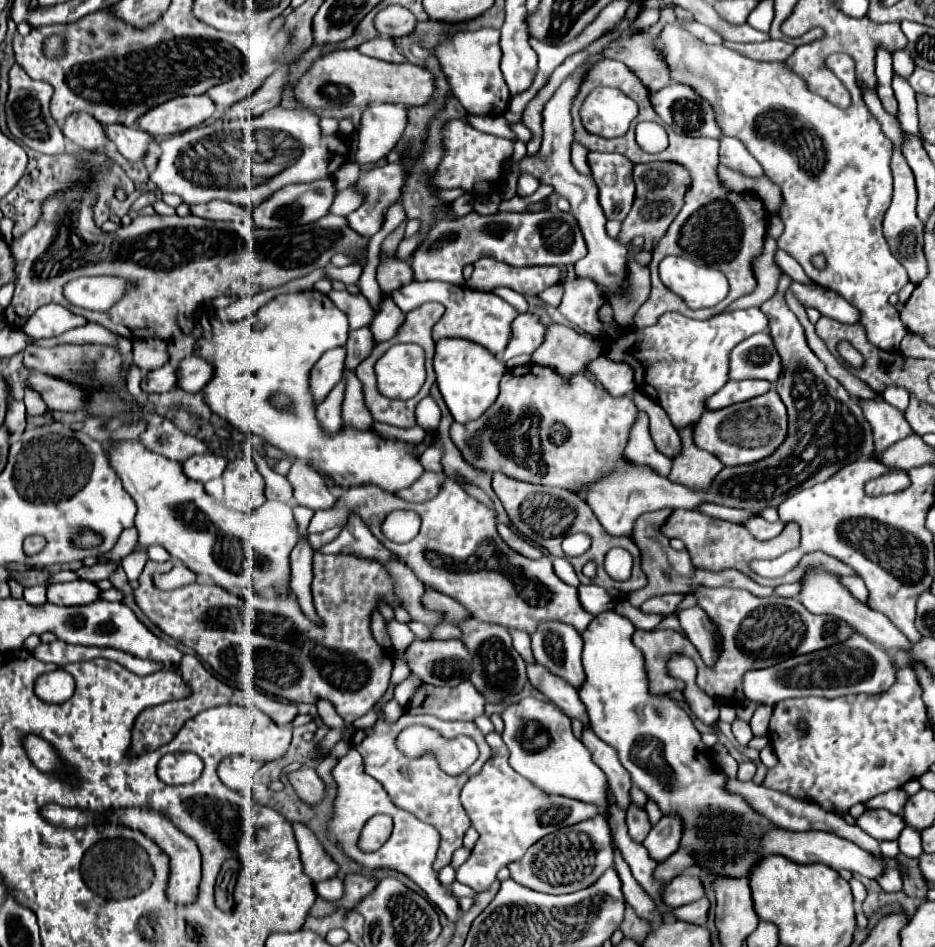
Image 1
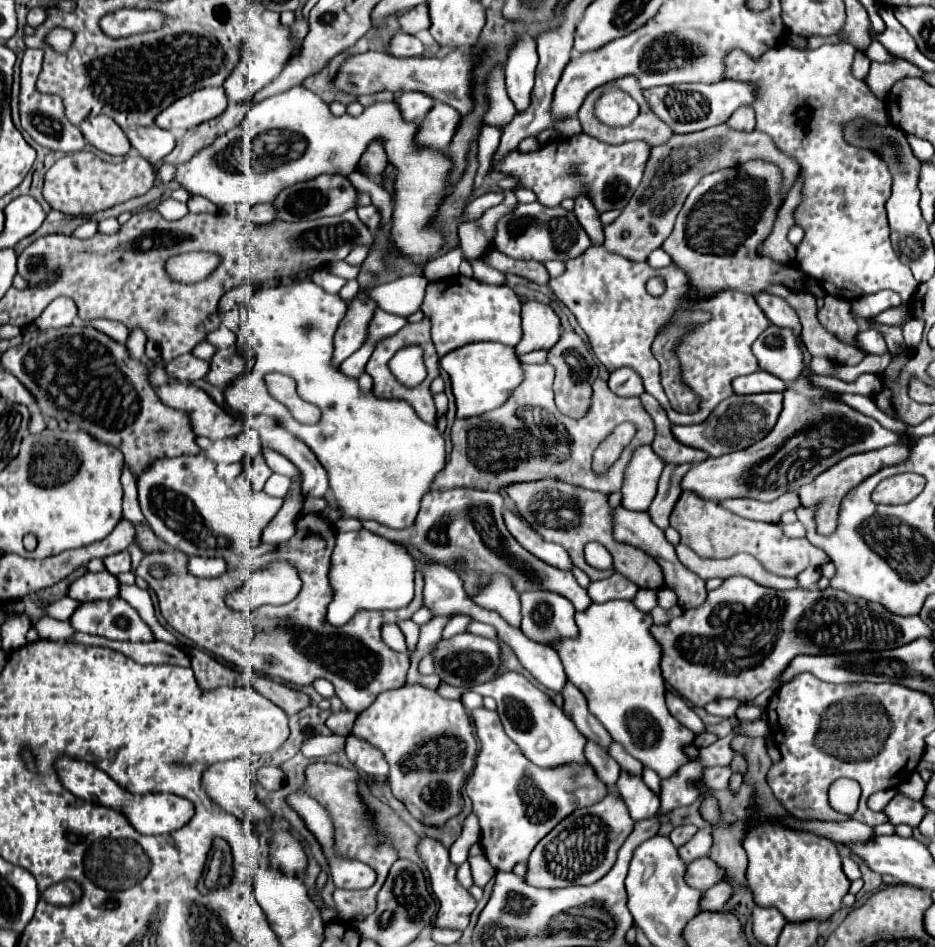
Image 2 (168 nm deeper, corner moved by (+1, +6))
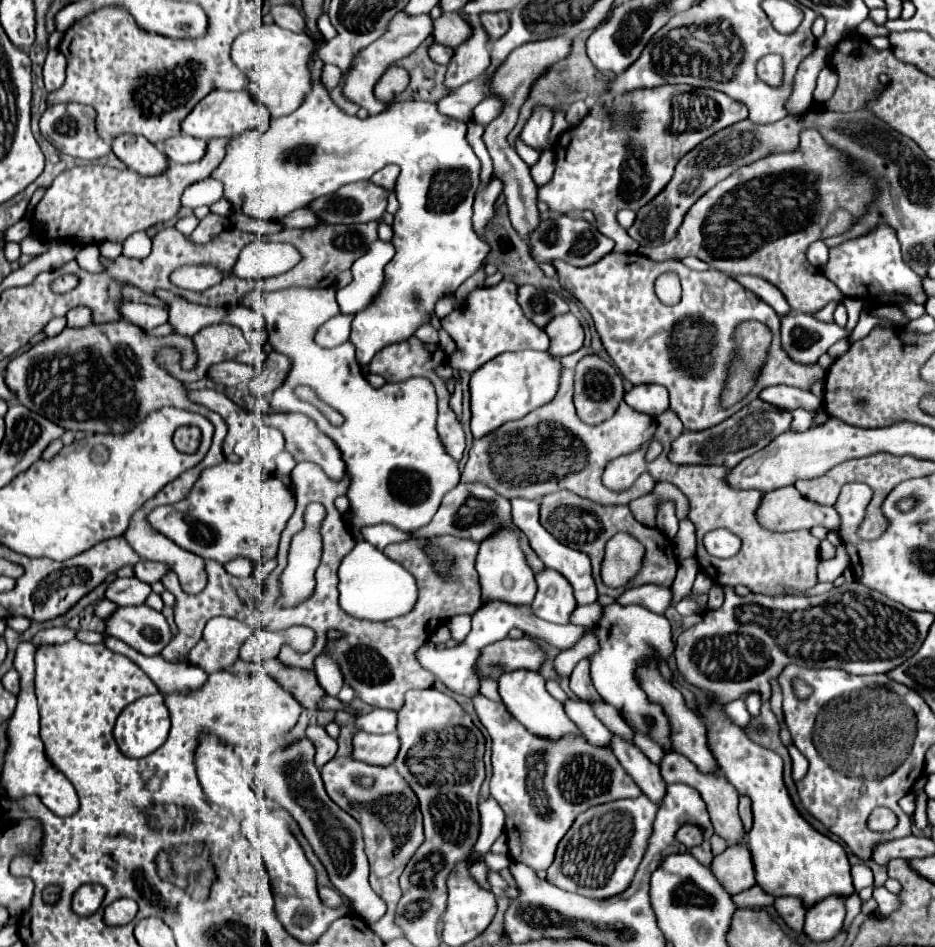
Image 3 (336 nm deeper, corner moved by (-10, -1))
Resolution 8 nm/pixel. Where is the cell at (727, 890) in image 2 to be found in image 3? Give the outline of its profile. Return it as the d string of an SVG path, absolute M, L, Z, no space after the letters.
M752 886L740 894L734 896L736 906L738 908L764 908L764 906L772 906L774 898L768 896L760 886Z

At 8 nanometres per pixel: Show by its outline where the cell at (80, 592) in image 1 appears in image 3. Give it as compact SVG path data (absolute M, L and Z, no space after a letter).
M116 578L108 588L104 598L114 602L116 606L126 606L126 604L144 604L144 600L150 594L150 584L140 582L138 578Z

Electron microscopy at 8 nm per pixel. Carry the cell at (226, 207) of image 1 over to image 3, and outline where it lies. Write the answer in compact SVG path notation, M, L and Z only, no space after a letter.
M300 208L296 212L290 212L290 216L284 216L284 220L280 220L280 224L284 228L312 228L318 224L318 220L308 208Z

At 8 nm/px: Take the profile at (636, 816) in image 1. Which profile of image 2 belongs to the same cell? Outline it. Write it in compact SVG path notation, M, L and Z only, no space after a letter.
M621 771L619 781L617 781L617 791L625 799L633 821L641 821L641 819L653 817L653 813L657 813L659 797L645 785L645 781L641 777Z

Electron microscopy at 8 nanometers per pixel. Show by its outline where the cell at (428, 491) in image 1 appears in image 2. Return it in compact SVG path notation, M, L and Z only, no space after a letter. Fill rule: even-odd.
M549 363L543 365L525 365L525 381L511 393L509 401L495 411L469 417L469 419L455 419L455 425L451 429L451 439L455 443L455 451L451 453L449 463L445 469L435 477L431 489L453 489L453 487L475 487L483 491L499 491L513 483L523 481L537 481L537 479L559 479L583 489L599 491L599 493L613 493L619 491L623 485L623 473L627 463L631 461L631 455L641 445L651 445L655 427L649 417L649 413L643 409L641 399L637 397L619 397L609 387L607 381L597 379L593 385L593 407L583 419L569 419L559 413L555 407L555 393L553 393L553 377L555 369ZM537 411L537 417L543 417L543 421L563 421L563 453L543 453L543 443L539 439L527 439L527 433L521 435L521 429L525 429L527 413ZM633 421L637 425L637 435L631 441L631 445L625 447L623 453L627 453L627 463L615 463L611 467L611 475L597 477L591 469L591 455L597 449L597 445L621 423Z

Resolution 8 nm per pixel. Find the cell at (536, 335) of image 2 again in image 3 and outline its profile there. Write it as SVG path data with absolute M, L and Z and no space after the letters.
M566 312L564 316L554 316L544 326L544 332L548 332L548 338L550 338L548 354L556 356L556 358L576 352L584 342L582 326L580 326L578 318L570 312Z

